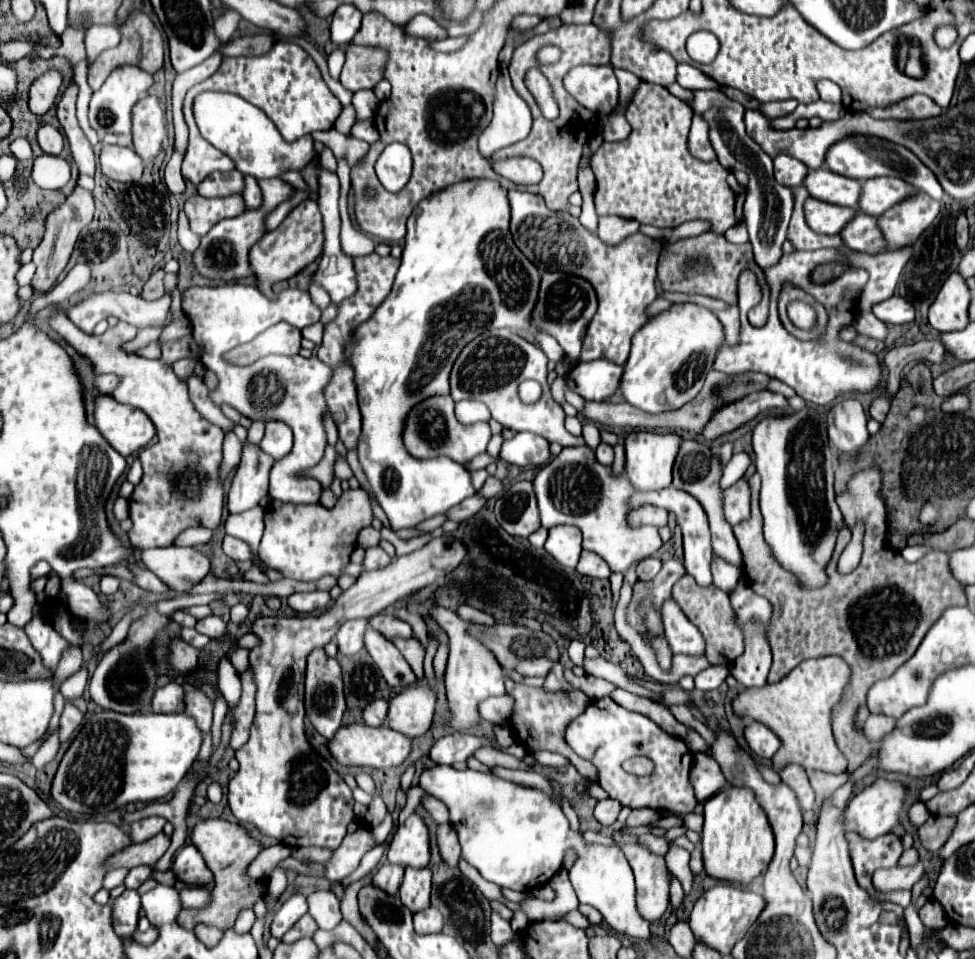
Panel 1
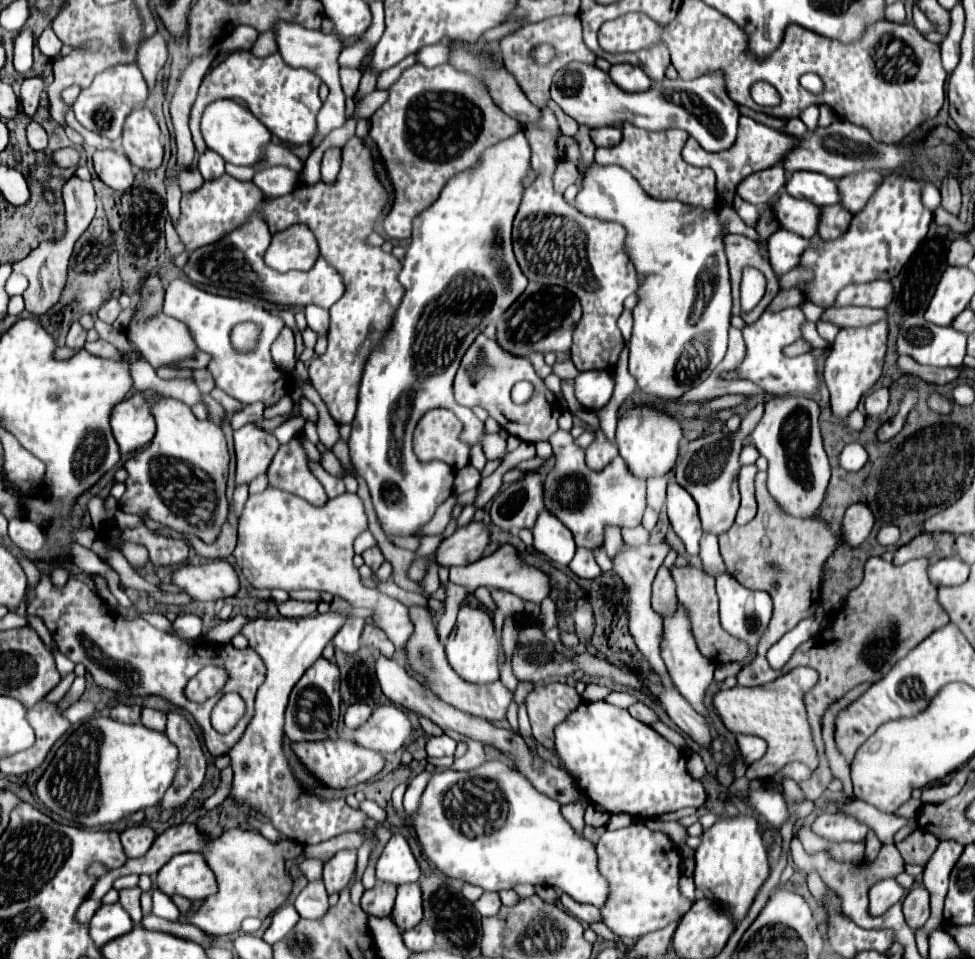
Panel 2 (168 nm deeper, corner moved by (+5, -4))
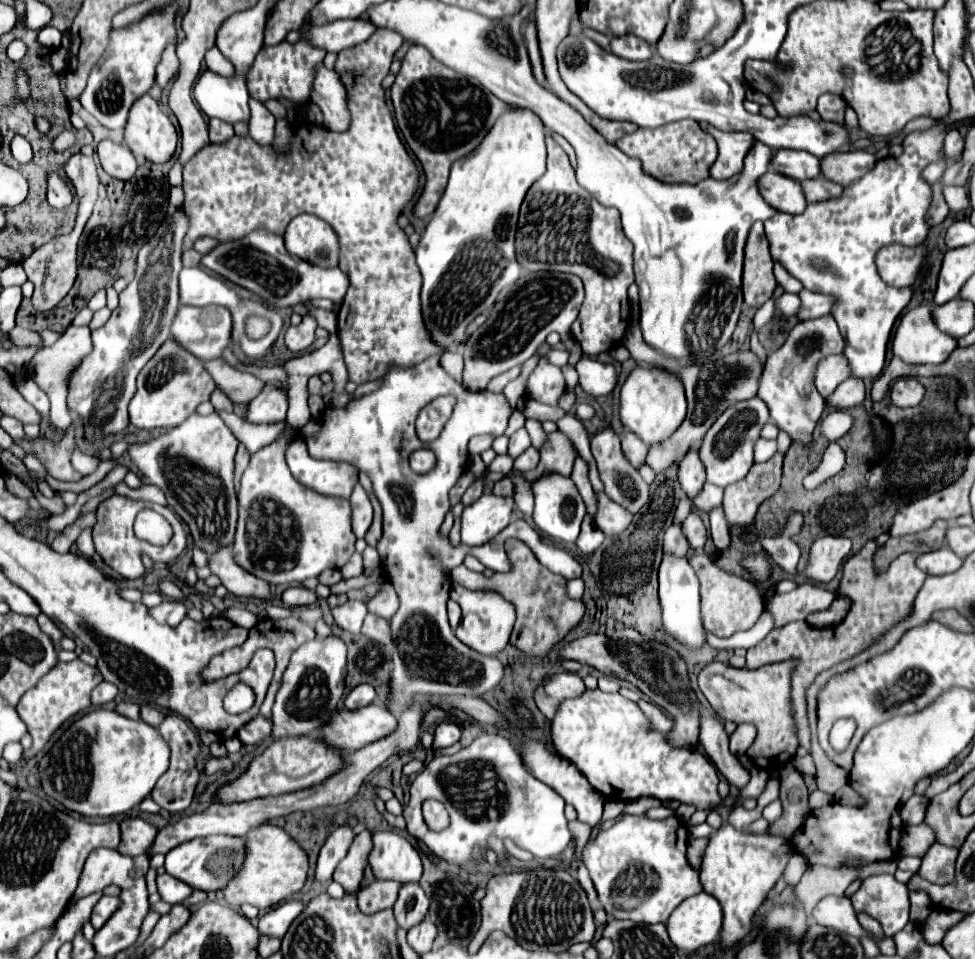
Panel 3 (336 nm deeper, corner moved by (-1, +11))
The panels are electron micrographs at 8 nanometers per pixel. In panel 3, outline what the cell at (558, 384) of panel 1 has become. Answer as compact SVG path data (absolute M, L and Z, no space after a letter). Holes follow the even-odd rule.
M552 348L552 350L546 352L546 358L556 366L566 366L568 364L568 356L570 356L570 352L566 348Z

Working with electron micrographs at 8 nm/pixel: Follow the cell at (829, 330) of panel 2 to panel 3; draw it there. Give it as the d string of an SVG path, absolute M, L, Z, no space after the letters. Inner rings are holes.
M822 316L822 318L798 322L788 332L788 338L782 344L782 348L778 348L776 352L772 352L768 356L764 374L760 378L758 396L766 402L774 424L780 430L788 432L792 442L810 444L814 426L820 420L824 406L826 406L824 398L820 396L820 392L814 386L816 366L828 354L840 354L844 346L846 344L844 344L844 338L836 326L836 320L832 316Z

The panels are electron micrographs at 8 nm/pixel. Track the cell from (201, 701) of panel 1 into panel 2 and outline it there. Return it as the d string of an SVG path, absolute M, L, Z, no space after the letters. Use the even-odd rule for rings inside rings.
M182 711L168 713L166 735L172 743L178 745L180 765L178 765L174 783L166 791L160 805L174 809L174 807L180 807L202 785L204 773L206 773L206 757L204 757L200 737L196 735L194 727L190 725L190 721Z

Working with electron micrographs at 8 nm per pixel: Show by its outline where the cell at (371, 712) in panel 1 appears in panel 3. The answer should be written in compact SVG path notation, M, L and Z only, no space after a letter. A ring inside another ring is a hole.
M360 684L360 686L356 686L356 688L346 696L344 704L346 704L348 710L356 710L356 708L362 708L362 706L372 704L374 698L376 698L374 688L370 688L370 684Z

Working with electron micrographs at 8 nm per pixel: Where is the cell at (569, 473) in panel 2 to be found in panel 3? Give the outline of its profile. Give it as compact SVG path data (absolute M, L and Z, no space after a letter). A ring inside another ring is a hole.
M626 432L626 434L622 436L622 452L624 452L626 458L630 460L630 464L632 464L634 468L638 468L638 466L644 462L644 458L646 458L648 446L646 446L642 440L638 440L638 436L634 436L632 432Z

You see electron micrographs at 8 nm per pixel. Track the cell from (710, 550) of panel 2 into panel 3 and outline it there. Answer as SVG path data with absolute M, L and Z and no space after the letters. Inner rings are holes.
M704 484L702 492L698 492L698 496L694 498L694 506L696 510L708 512L712 506L722 504L722 488L718 488L716 484Z

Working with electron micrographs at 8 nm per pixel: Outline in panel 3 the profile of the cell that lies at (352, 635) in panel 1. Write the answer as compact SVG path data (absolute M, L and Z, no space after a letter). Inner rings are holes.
M348 600L346 604L340 604L336 608L332 608L332 616L334 616L336 624L342 630L348 630L352 634L360 634L360 628L362 628L362 622L364 622L366 614L368 614L366 604L352 602L352 600Z

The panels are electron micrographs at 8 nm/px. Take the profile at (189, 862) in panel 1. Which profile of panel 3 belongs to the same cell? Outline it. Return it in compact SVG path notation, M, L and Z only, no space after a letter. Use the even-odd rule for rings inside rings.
M240 836L194 838L174 848L174 852L166 854L166 872L186 882L192 888L198 888L204 892L216 892L226 888L228 880L232 880L242 870L244 858L246 858L246 842Z

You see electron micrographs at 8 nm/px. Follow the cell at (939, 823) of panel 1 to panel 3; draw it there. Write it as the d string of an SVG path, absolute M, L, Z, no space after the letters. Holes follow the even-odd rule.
M926 824L906 826L900 840L900 856L924 856L926 850L934 844L934 832Z

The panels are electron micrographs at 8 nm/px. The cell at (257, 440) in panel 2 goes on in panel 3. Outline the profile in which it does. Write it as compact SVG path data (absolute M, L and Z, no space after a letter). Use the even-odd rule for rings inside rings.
M264 384L262 392L250 402L246 420L254 424L280 422L280 420L286 420L286 410L288 410L286 390L274 384Z

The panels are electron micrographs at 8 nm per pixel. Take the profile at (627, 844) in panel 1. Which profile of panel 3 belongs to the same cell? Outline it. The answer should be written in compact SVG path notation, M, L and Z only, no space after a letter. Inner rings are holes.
M624 816L610 830L596 834L596 838L586 848L586 862L588 862L586 868L608 918L634 920L646 924L666 922L678 904L702 892L698 872L692 870L692 866L686 860L686 848L688 848L688 828L678 816L668 816L664 820L650 820L644 816Z

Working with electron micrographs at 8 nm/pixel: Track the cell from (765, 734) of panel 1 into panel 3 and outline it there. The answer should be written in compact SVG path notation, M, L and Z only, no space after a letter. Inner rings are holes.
M740 724L734 730L734 734L730 736L730 752L736 756L746 754L752 740L754 740L754 726L752 724Z

